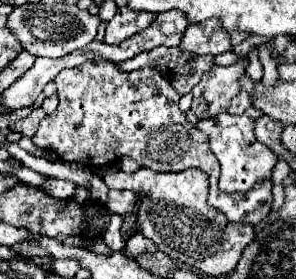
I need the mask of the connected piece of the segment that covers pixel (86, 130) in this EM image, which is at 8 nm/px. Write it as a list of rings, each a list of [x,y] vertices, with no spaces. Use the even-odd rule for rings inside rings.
[[[88,60],[78,68],[62,70],[54,84],[58,88],[58,108],[46,116],[32,142],[40,150],[52,150],[66,162],[86,166],[104,166],[116,162],[120,156],[130,156],[140,166],[156,172],[178,172],[186,168],[200,168],[210,178],[208,204],[218,208],[230,222],[258,224],[268,216],[272,202],[272,184],[256,184],[246,194],[220,194],[216,190],[220,164],[206,144],[206,136],[186,120],[178,108],[178,92],[166,78],[152,68],[134,72],[120,72],[114,62]]]

